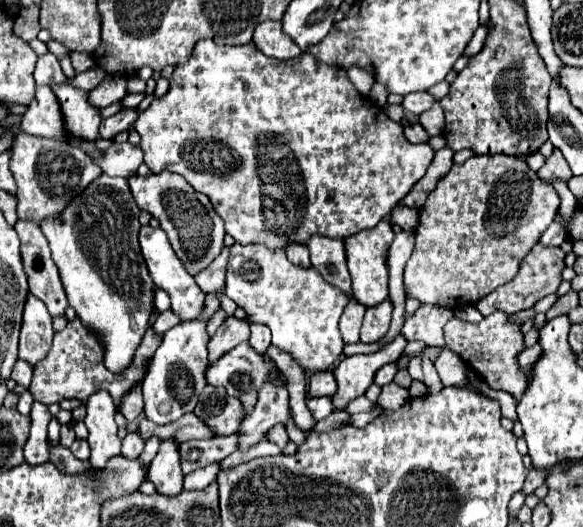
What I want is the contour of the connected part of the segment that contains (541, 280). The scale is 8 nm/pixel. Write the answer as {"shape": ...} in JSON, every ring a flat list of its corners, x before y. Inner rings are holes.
{"shape":[[537,243,525,257,525,263,521,263,521,271,517,273,517,279,509,281,505,287,497,287,497,291,493,291,493,295,487,295,475,307,481,311,481,315,491,315,497,309,509,311,509,313,519,313,519,311,531,309,539,299,557,291,557,287,563,281,561,279,563,269,565,269,565,251,561,247,547,247,547,245]]}

